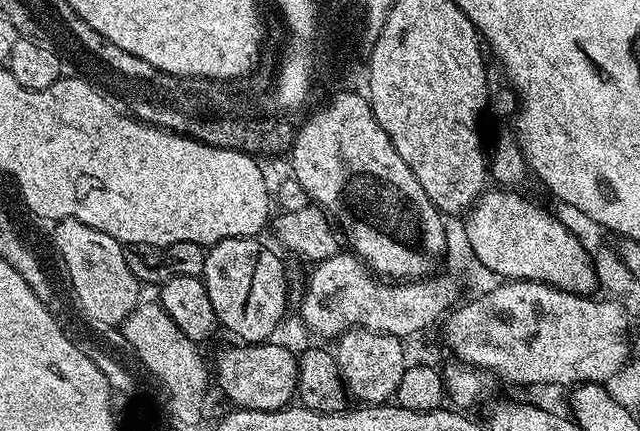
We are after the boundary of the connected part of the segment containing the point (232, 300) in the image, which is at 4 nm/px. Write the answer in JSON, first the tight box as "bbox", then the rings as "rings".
{"bbox":[203,237,285,343],"rings":[[[232,237],[231,239],[223,239],[217,241],[211,246],[208,246],[205,254],[205,271],[203,274],[203,280],[207,287],[207,296],[211,298],[211,307],[215,307],[215,315],[219,322],[220,328],[230,329],[231,332],[237,336],[236,340],[241,343],[265,343],[270,340],[269,337],[277,328],[281,325],[281,320],[285,317],[285,265],[272,253],[269,249],[264,249],[260,245],[260,240],[257,237]]]}

